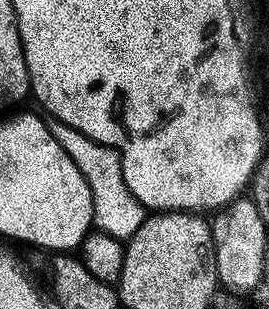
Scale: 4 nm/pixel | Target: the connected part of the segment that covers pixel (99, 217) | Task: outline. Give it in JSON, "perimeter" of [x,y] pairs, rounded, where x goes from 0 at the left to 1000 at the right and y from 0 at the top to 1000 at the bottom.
{"perimeter":[[[193,385],[186,408],[197,447],[227,460],[227,485],[242,485],[257,511],[271,511],[286,550],[301,550],[331,602],[346,641],[349,735],[454,783],[483,777],[494,757],[509,757],[509,731],[524,731],[539,706],[539,676],[528,644],[506,625],[502,634],[487,625],[498,618],[457,560],[457,511],[442,482],[390,472],[301,434],[301,421],[271,421],[271,408],[230,401],[223,388]]]}

